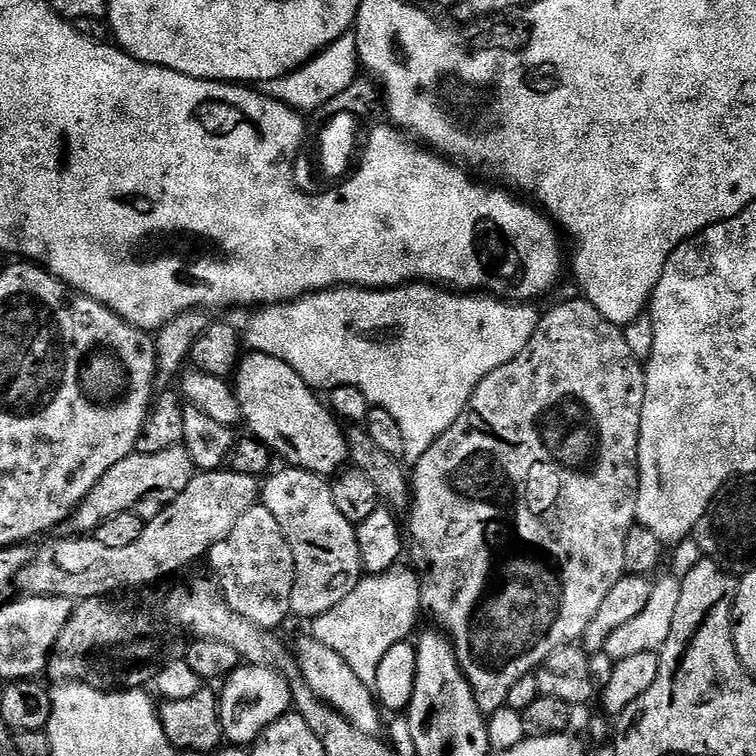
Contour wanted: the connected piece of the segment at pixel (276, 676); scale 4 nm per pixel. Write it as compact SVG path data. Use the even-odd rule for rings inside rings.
M236 668L223 681L220 697L220 721L224 727L224 740L236 746L248 746L265 732L278 718L292 708L292 691L288 681L272 668Z

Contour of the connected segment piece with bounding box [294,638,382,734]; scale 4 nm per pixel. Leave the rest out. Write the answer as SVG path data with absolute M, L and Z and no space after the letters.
M307 638L297 648L294 648L294 655L300 665L304 681L308 683L310 690L314 690L314 694L318 694L318 698L332 705L351 724L358 726L358 730L371 734L381 731L382 708L373 689L364 685L362 680L354 674L354 670L330 646L323 645L316 639Z

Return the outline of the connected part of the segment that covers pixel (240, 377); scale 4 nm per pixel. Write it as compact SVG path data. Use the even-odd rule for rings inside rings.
M249 351L239 361L234 373L234 387L243 423L248 423L248 428L252 431L249 433L261 440L267 448L273 449L279 459L281 456L293 468L317 472L325 478L339 473L345 467L348 460L348 437L341 421L325 407L321 397L320 400L316 397L319 395L308 387L306 381L293 368L286 366L286 362L261 352Z

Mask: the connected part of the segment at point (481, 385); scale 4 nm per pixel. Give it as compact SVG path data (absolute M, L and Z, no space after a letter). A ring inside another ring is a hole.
M577 298L577 300L568 300L565 304L556 304L545 314L545 316L543 313L543 315L539 317L536 333L532 335L530 342L526 342L524 349L520 351L513 360L506 362L506 366L498 366L498 370L486 374L486 378L482 378L482 382L478 382L474 394L468 399L468 404L464 408L464 413L461 414L435 442L433 442L430 446L430 450L426 450L426 454L422 454L420 460L415 461L414 467L416 467L416 469L411 469L410 487L412 490L412 502L410 505L410 513L412 512L412 517L409 518L408 524L406 520L406 532L410 537L410 556L412 552L412 560L416 563L412 563L414 565L414 571L419 576L420 602L427 611L428 608L432 612L440 611L440 620L445 624L443 627L445 629L452 628L452 632L450 631L450 639L460 661L460 668L464 671L464 677L470 682L472 691L476 693L476 701L478 702L480 711L485 714L494 713L498 709L505 707L506 694L510 690L510 686L514 686L514 682L518 682L518 678L535 673L537 669L545 663L547 657L553 654L554 650L557 650L558 647L575 645L577 641L583 637L586 626L590 626L594 614L598 614L598 606L602 606L606 594L610 594L610 590L614 590L614 586L624 575L626 575L624 571L626 534L630 534L630 530L636 524L636 491L640 488L640 459L638 458L638 446L640 445L642 402L646 394L644 369L645 365L641 363L641 361L636 360L634 354L630 354L630 346L626 346L623 327L619 324L611 324L606 318L602 318L602 314L598 314L598 310L589 300Z

